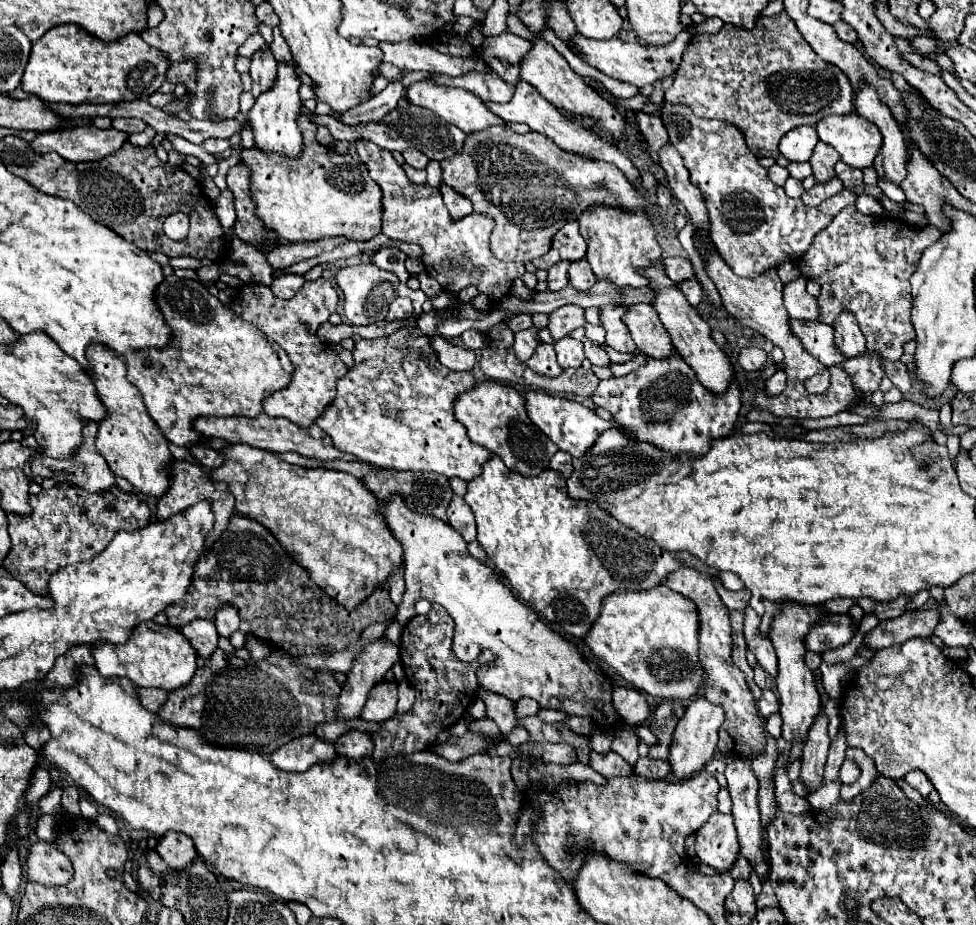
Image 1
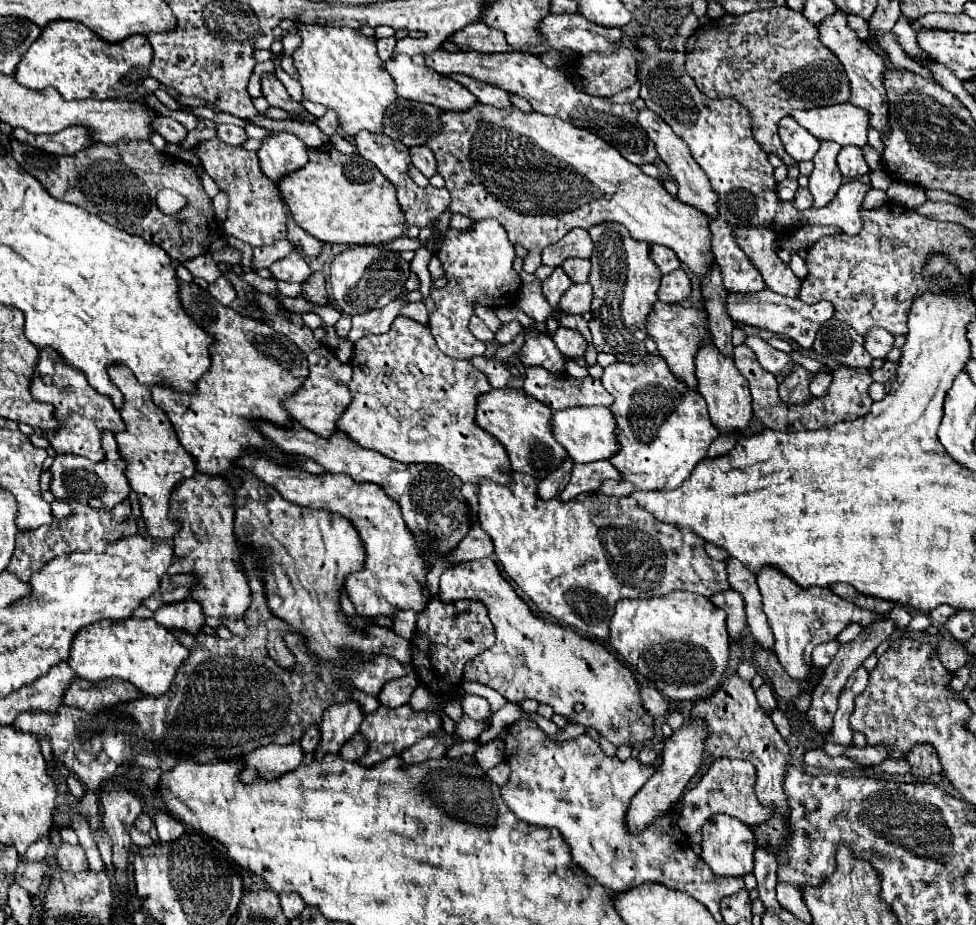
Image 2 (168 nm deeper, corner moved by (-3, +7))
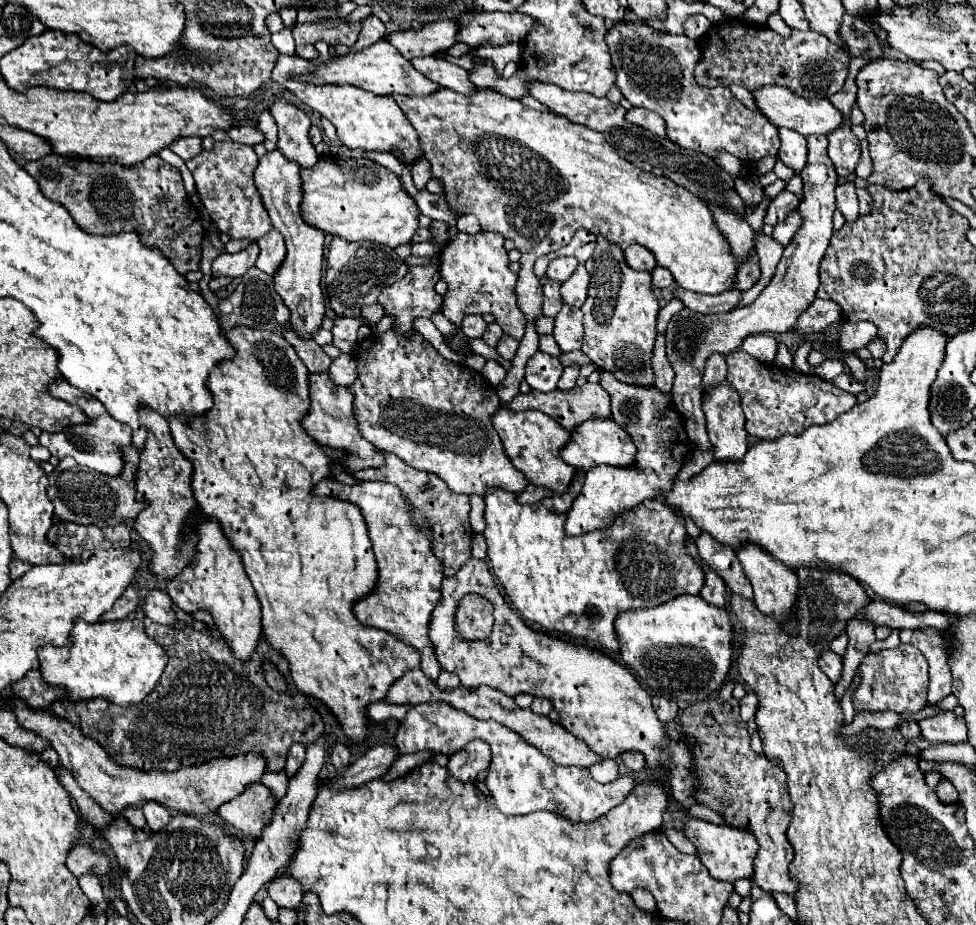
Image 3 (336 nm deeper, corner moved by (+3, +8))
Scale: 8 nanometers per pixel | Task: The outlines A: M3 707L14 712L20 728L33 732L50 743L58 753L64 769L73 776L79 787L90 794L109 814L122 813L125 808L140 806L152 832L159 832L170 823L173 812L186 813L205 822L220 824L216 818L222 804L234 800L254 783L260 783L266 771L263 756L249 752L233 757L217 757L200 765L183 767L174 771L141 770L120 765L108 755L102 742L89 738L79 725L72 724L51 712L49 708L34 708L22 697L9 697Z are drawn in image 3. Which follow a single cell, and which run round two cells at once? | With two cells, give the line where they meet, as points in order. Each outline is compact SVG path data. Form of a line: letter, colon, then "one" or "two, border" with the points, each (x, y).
A: two, border (140, 806), (146, 801), (152, 800), (161, 803), (172, 812)

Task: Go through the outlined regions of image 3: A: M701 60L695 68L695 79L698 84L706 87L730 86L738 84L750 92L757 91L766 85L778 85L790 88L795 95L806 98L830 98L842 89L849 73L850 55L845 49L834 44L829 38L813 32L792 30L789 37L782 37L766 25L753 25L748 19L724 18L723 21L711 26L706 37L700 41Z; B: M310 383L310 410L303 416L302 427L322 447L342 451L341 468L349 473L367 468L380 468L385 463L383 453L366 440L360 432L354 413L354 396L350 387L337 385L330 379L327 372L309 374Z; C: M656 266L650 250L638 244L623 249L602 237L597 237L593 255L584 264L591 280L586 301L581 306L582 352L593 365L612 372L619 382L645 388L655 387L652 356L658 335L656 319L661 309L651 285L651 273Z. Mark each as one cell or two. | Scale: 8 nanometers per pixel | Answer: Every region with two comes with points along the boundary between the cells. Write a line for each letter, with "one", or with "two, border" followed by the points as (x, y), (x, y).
A: one
B: one
C: two, border (623, 249), (625, 261), (634, 270), (650, 273)

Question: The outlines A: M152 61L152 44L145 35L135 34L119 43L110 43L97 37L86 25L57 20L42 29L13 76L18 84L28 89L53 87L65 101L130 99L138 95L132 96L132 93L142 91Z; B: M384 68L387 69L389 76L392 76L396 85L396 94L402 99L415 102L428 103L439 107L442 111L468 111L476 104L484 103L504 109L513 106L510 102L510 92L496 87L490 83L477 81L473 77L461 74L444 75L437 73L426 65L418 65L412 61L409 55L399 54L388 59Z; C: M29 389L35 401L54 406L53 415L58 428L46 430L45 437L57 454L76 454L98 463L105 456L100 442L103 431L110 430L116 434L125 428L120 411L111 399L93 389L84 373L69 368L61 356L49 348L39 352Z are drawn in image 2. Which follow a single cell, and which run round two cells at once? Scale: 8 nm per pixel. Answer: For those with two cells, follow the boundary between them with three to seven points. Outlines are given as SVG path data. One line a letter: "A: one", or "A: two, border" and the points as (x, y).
A: one
B: two, border (448, 75), (459, 84), (462, 84), (478, 101)
C: one

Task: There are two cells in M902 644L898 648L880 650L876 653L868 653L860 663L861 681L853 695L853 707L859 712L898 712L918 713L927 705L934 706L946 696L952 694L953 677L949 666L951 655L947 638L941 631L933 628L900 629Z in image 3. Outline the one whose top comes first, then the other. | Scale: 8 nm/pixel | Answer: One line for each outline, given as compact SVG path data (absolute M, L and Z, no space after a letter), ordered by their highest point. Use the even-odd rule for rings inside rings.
M902 628L899 635L902 643L918 648L928 661L927 705L934 706L950 696L953 677L949 666L951 652L947 638L942 636L941 631L933 628Z
M911 644L868 653L860 663L861 681L853 695L853 707L859 712L918 713L927 706L928 661Z

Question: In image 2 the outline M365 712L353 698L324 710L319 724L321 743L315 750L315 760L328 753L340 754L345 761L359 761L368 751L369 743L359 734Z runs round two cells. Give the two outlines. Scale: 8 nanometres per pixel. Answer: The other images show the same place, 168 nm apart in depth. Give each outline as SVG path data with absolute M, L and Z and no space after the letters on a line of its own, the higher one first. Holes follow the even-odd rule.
M353 698L324 710L319 724L321 743L315 750L315 760L323 760L328 753L339 754L344 742L359 734L365 712L358 700Z
M357 734L351 740L344 742L343 748L339 749L339 754L345 761L359 761L367 753L368 746L369 743L365 738L361 734Z

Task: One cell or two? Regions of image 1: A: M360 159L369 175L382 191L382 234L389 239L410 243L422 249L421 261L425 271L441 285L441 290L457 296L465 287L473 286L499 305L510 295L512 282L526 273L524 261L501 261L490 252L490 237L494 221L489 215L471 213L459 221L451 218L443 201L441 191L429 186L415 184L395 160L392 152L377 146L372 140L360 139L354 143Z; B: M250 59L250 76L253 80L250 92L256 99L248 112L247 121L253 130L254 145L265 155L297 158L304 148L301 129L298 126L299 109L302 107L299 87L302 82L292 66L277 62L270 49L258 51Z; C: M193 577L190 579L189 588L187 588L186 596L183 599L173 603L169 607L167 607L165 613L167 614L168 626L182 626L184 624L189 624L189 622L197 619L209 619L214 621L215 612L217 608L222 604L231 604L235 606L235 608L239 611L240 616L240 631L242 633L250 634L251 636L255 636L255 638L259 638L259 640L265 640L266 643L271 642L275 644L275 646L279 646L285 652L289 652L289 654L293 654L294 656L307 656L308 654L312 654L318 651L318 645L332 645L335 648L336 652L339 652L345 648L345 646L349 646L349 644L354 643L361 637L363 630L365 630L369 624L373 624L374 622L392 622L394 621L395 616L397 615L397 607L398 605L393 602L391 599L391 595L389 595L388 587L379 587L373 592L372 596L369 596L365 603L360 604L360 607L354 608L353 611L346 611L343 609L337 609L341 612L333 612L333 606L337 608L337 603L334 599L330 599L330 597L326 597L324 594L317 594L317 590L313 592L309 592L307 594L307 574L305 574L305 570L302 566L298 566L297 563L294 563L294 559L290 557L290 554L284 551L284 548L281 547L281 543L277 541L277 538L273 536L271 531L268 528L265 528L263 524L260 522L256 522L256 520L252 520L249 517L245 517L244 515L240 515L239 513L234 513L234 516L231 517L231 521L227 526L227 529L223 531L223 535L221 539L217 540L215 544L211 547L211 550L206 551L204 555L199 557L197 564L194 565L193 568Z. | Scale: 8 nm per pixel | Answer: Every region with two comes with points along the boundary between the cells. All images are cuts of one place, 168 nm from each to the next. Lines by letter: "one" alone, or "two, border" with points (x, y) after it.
A: one
B: two, border (278, 63), (276, 77), (272, 86), (256, 98)
C: one

